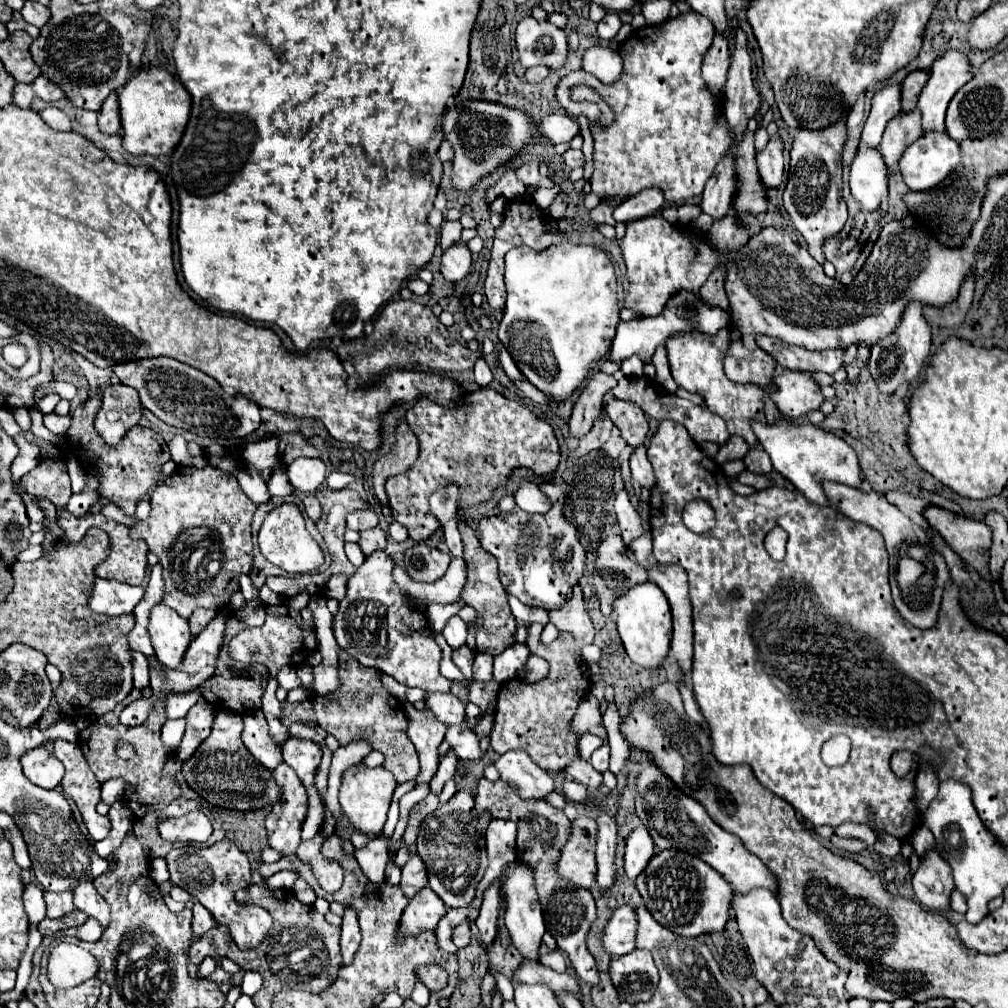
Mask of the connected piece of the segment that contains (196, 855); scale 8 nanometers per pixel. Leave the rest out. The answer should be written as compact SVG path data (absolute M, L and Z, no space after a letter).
M223 839L211 847L187 845L181 849L171 849L165 855L165 861L167 861L169 873L171 873L173 885L185 889L191 897L195 897L199 903L203 903L203 907L211 911L211 915L215 917L217 923L227 925L233 941L237 943L237 947L241 951L253 951L263 943L263 939L269 935L269 931L273 927L273 919L263 907L237 905L235 891L245 889L249 885L251 869L249 869L249 861L247 861L245 853L239 851L239 847L233 841Z

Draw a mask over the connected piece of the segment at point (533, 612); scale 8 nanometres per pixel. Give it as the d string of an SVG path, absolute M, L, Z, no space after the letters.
M509 595L509 607L511 607L511 613L513 617L517 619L517 623L521 625L531 625L531 623L541 623L541 625L547 625L549 619L547 619L547 611L545 609L539 609L539 607L529 607L525 603L521 603L517 597Z

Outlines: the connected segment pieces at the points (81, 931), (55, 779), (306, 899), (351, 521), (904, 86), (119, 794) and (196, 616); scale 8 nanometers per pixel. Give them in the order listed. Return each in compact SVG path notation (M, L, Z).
M89 917L85 921L85 925L81 925L77 929L71 929L71 935L73 937L77 937L79 941L91 941L91 943L97 941L101 937L101 933L103 933L101 923L97 923L97 919L93 919L93 917Z
M45 745L27 751L21 757L21 765L23 765L23 775L31 783L35 783L43 789L55 789L59 785L59 781L63 779L61 761L57 757L53 757Z
M299 877L297 881L295 881L295 885L293 885L293 893L295 893L295 897L301 901L301 903L305 903L305 905L313 905L315 903L315 893L313 893L313 889L305 883L305 879L303 877Z
M367 509L367 511L353 511L347 515L347 529L355 529L355 531L361 531L361 529L367 529L367 527L375 527L379 521L377 521L377 515Z
M913 71L907 75L907 79L901 83L901 109L905 113L913 111L919 99L919 93L923 89L923 85L927 83L929 73L927 71Z
M117 777L117 779L109 779L101 786L101 800L105 801L107 805L113 805L115 801L121 801L125 797L125 787L127 781Z
M197 609L193 611L193 615L189 617L189 625L191 625L191 633L199 635L203 631L205 625L209 625L209 621L215 619L215 611L209 609Z

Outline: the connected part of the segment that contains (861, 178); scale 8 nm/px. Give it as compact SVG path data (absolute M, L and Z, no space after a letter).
M861 147L851 163L851 195L865 211L879 209L887 195L887 167L877 149Z

